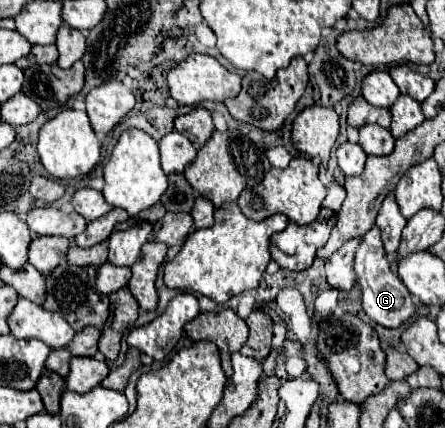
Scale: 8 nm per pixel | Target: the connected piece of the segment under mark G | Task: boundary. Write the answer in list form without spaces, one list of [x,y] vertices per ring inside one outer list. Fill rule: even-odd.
[[[373,226],[361,240],[361,246],[355,256],[355,272],[357,272],[357,280],[361,284],[361,292],[363,292],[361,294],[363,310],[373,322],[387,326],[387,328],[397,328],[415,316],[417,308],[409,296],[409,290],[399,280],[397,272],[393,272],[393,268],[391,268],[391,256],[387,256],[387,252],[383,250],[377,226]]]

